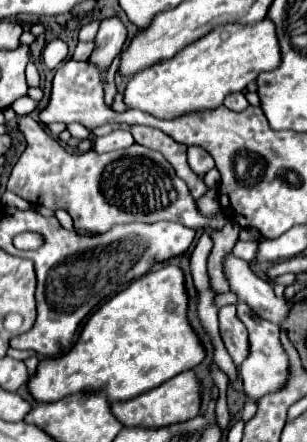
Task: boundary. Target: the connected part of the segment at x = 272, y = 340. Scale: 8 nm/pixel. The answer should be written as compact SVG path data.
M237 302L237 318L247 326L249 344L251 344L249 358L239 368L239 376L243 380L245 394L259 400L265 394L283 390L287 384L287 378L289 378L289 358L279 340L279 326L263 320L263 318L255 318L255 314L251 314L251 308L245 302Z

